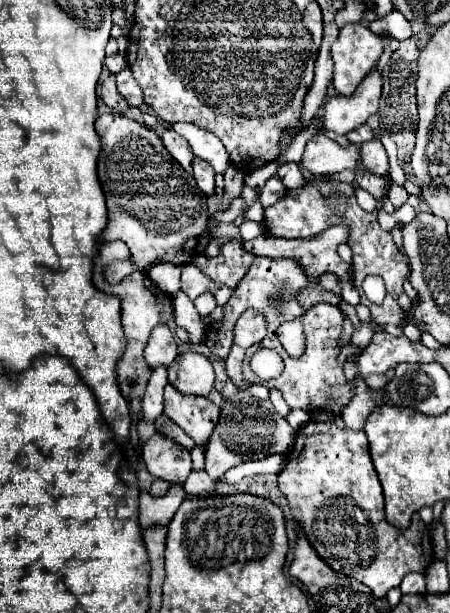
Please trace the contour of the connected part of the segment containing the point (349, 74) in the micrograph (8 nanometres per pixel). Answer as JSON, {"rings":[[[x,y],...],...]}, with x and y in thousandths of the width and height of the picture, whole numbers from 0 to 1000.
{"rings":[[[776,38],[758,47],[749,67],[736,77],[736,90],[744,100],[744,116],[740,116],[740,142],[753,155],[784,155],[784,148],[793,145],[793,139],[816,126],[816,119],[824,119],[824,113],[833,113],[842,93],[851,86],[851,60],[829,54],[820,44],[811,44],[807,38]]]}

